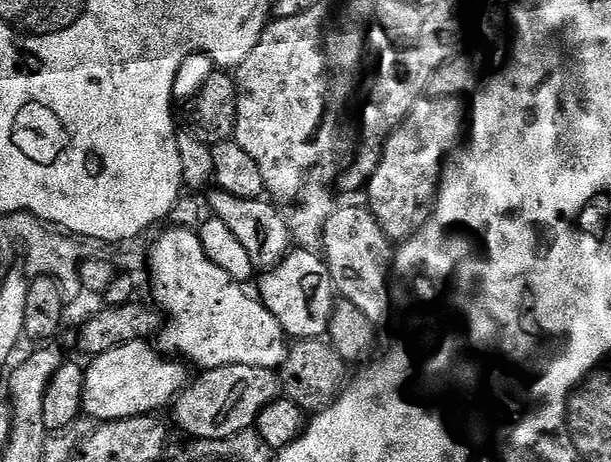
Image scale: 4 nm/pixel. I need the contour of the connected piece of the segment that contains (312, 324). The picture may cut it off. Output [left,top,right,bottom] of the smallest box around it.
[258,247,337,340]

